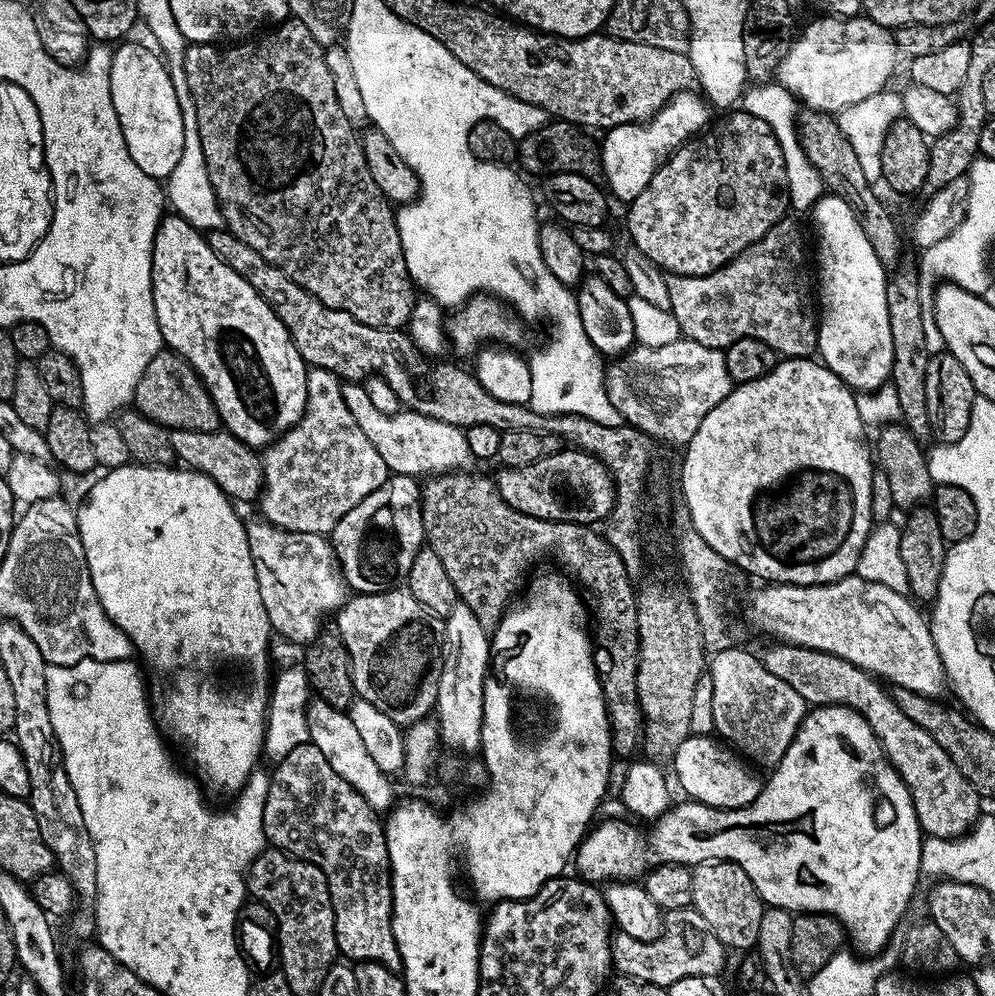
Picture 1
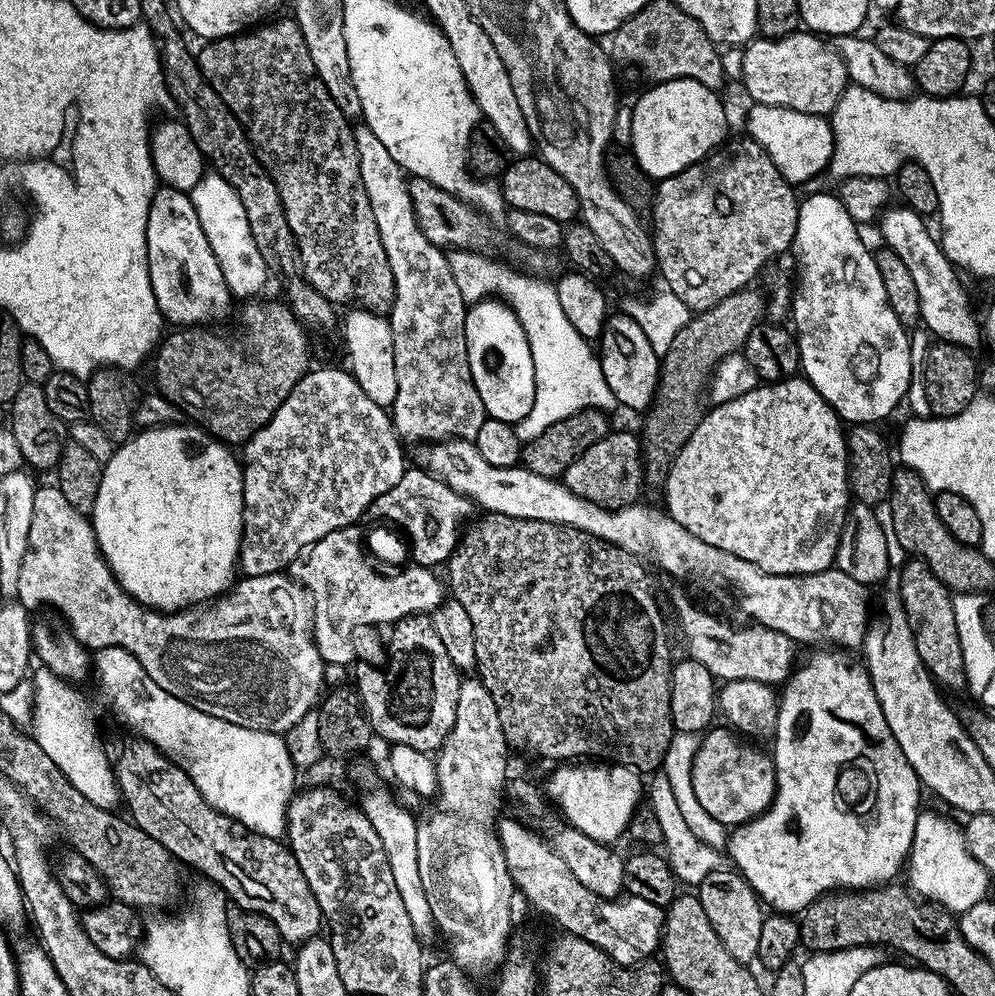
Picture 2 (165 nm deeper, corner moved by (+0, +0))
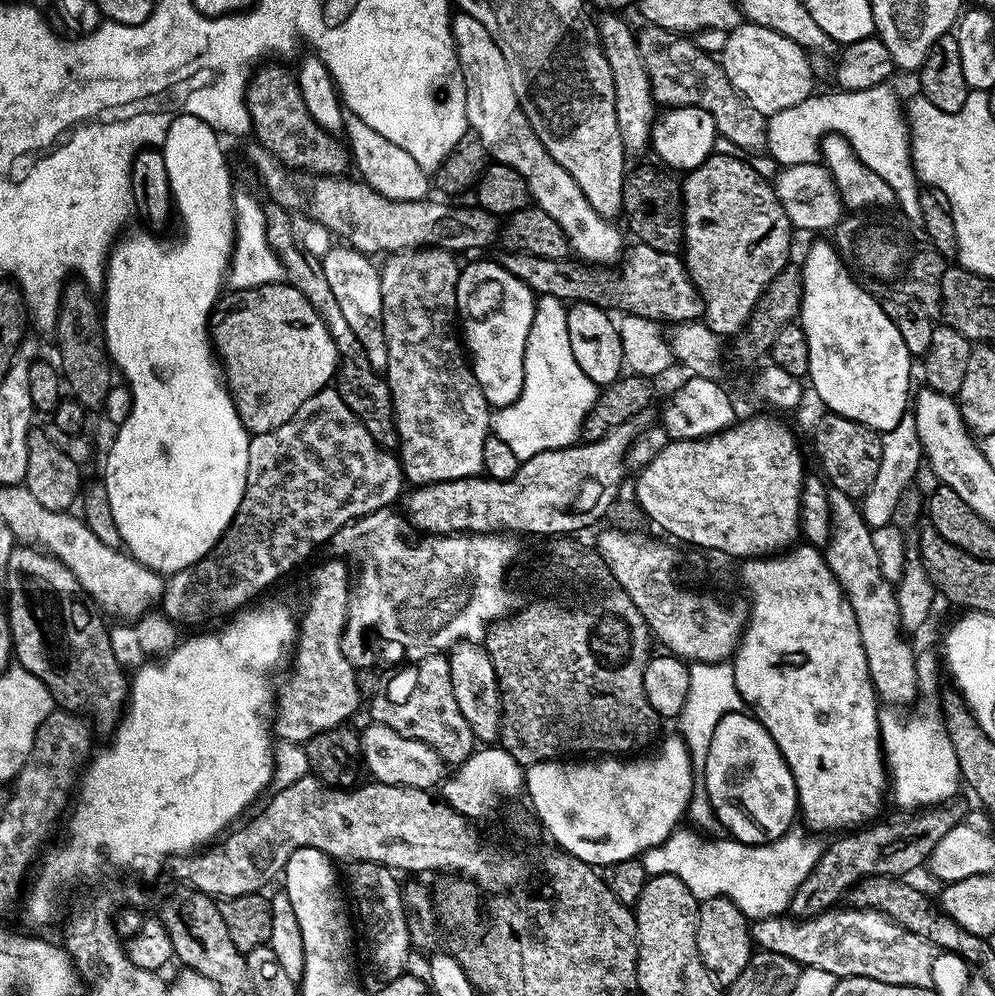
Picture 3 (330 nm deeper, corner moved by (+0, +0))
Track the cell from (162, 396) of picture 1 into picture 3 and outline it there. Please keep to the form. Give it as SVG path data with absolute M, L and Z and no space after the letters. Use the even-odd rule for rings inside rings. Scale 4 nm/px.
M281 282L279 284L263 284L253 288L237 288L229 291L219 301L218 308L219 311L213 315L210 321L212 347L222 365L222 376L227 383L228 391L232 394L232 401L238 410L238 418L242 418L242 426L252 436L266 434L270 430L278 430L278 426L286 426L286 422L290 422L290 418L294 418L294 414L298 414L298 410L302 410L302 402L314 398L314 394L318 394L335 381L336 368L340 364L338 346L334 346L334 338L330 338L330 330L326 330L326 322L322 322L318 310L314 310L314 306L310 306L310 302L306 302L302 290L298 290L293 284Z

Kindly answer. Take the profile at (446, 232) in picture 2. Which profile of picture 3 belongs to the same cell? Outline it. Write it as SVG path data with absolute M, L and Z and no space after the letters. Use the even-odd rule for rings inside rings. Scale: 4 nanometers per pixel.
M637 243L635 247L629 247L626 255L623 257L624 273L612 272L616 270L609 270L604 266L589 266L587 263L577 262L572 258L555 260L554 258L542 258L541 256L535 256L529 252L521 252L519 250L505 251L505 256L499 257L498 263L515 278L521 279L537 297L553 296L565 302L590 300L601 306L613 304L616 308L625 308L623 310L625 313L634 316L646 316L658 322L663 321L662 318L664 318L670 320L670 323L675 325L699 321L704 315L704 303L700 297L700 291L697 290L690 278L688 268L684 264L683 259L675 252L659 252L654 250L654 246Z

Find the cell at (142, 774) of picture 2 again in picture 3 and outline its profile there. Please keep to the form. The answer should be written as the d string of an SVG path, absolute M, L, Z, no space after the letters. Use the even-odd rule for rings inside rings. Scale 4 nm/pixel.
M17 546L12 549L10 562L2 573L4 588L8 591L8 629L12 631L12 647L17 665L24 667L35 678L40 679L49 688L55 703L64 710L80 710L83 704L109 726L117 723L125 707L129 677L124 677L125 665L120 663L117 649L112 643L109 625L104 625L105 617L82 590L78 578L62 561L54 558L39 546Z

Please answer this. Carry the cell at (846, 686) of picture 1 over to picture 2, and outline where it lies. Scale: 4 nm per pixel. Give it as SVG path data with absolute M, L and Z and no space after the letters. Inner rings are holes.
M680 600L676 604L676 620L680 623L680 632L684 635L684 644L695 663L700 664L717 681L727 682L729 680L749 680L750 682L762 682L773 686L780 686L787 681L794 671L792 656L788 653L790 641L786 634L778 630L770 630L759 626L748 626L752 628L731 628L724 620L695 608L688 600Z

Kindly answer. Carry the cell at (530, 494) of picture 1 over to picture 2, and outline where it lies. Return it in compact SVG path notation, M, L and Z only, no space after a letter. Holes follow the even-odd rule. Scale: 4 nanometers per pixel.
M609 430L598 442L594 442L573 464L582 474L582 495L590 502L604 508L625 508L641 499L640 490L646 486L644 458L640 455L640 438L635 431Z

